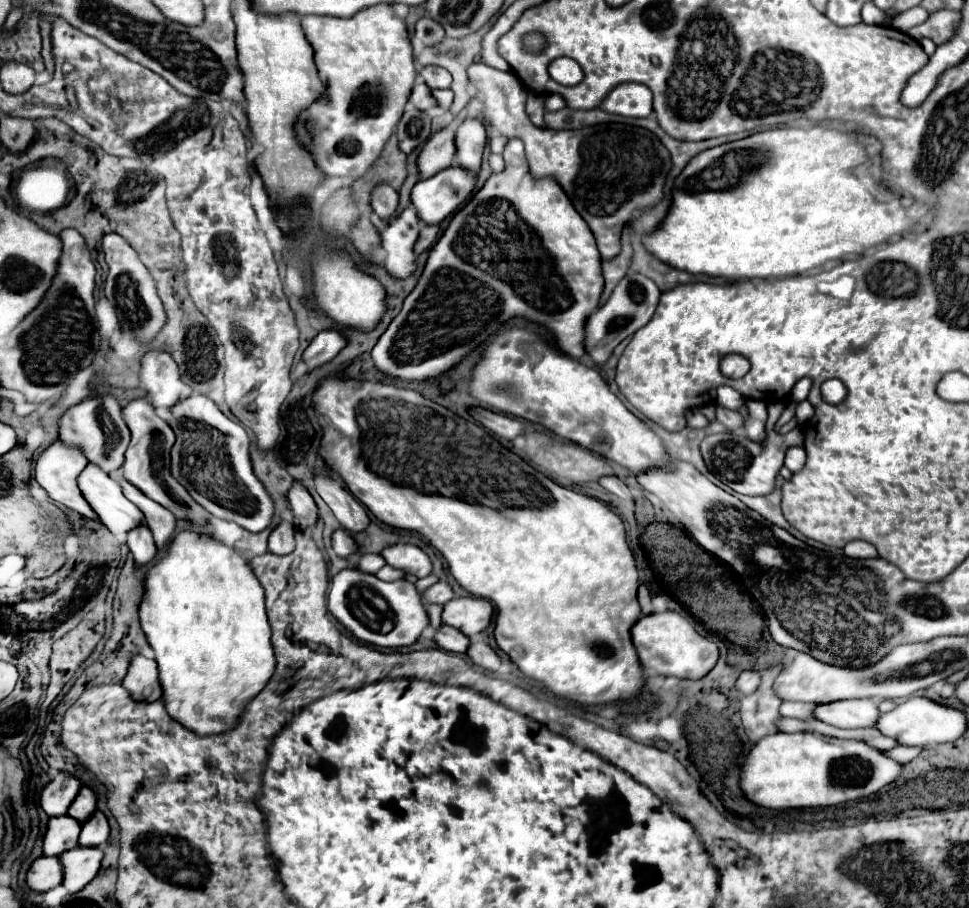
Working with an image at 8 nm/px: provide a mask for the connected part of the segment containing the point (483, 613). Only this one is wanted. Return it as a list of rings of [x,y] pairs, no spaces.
[[[457,597],[443,605],[443,623],[463,631],[467,637],[473,637],[487,629],[493,615],[489,601],[481,597]]]

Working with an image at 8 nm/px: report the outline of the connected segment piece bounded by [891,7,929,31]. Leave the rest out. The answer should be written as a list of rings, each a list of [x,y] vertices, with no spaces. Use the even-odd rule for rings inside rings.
[[[913,7],[913,9],[909,9],[909,11],[905,11],[905,13],[901,13],[899,17],[895,17],[893,19],[893,27],[895,29],[901,29],[901,31],[907,31],[909,27],[913,27],[913,25],[919,25],[919,23],[923,23],[925,19],[929,17],[929,13],[923,9],[923,7]]]

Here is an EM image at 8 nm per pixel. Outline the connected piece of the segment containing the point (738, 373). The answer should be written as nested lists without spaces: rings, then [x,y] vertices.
[[[729,354],[720,361],[721,372],[728,378],[741,378],[750,367],[749,360],[739,354]]]

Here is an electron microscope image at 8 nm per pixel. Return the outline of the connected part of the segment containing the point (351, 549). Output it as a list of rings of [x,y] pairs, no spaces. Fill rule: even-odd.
[[[337,529],[333,535],[331,535],[331,547],[335,549],[335,553],[339,557],[349,557],[349,555],[353,555],[357,551],[357,545],[355,545],[353,537],[347,531]],[[333,535],[335,535],[335,541],[333,541]]]

